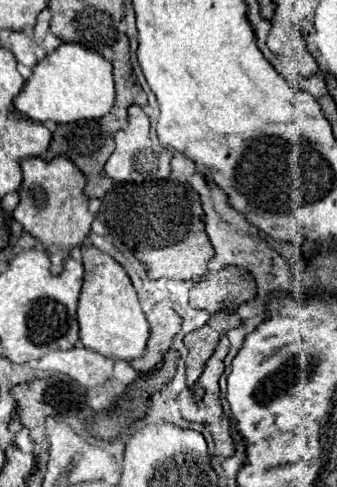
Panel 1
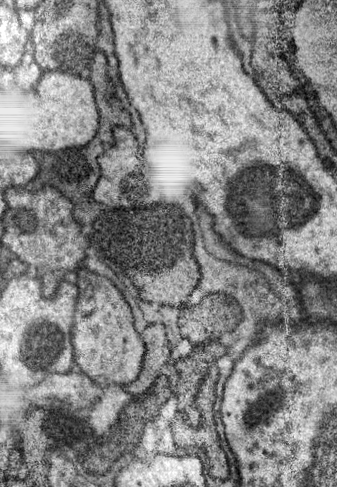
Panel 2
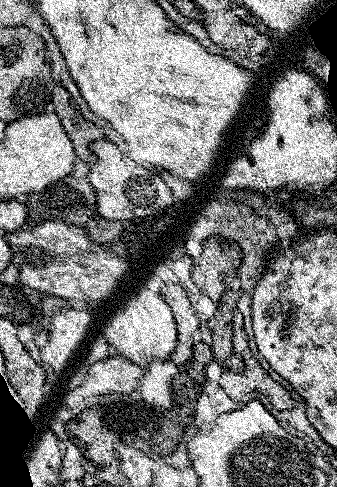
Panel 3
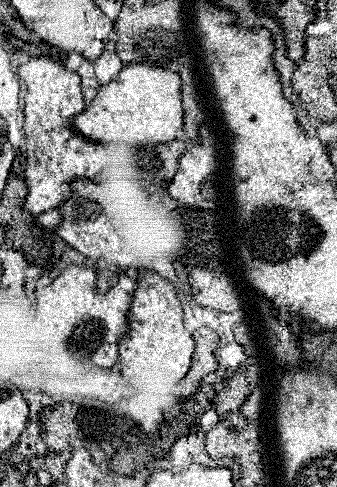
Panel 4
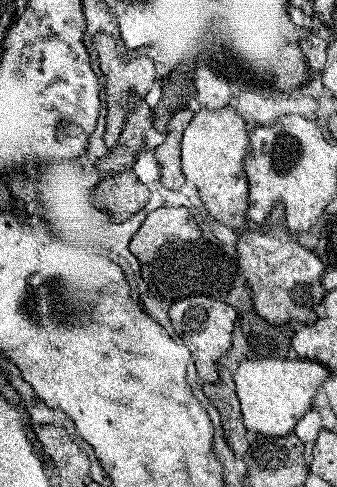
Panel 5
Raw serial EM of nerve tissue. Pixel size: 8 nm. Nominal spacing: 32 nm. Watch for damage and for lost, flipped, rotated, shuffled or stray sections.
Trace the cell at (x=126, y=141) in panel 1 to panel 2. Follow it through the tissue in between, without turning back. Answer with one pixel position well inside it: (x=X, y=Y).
(x=125, y=183)

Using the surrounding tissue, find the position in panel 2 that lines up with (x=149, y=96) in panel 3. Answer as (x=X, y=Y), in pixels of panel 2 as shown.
(x=184, y=103)

